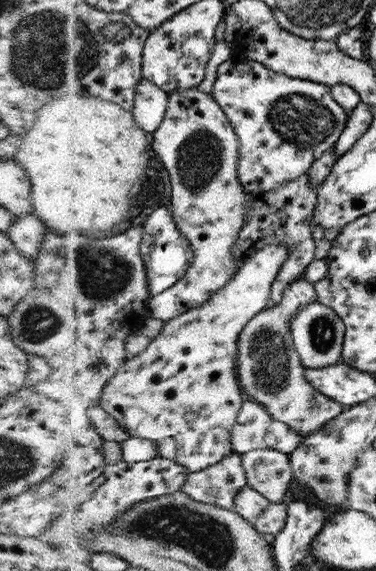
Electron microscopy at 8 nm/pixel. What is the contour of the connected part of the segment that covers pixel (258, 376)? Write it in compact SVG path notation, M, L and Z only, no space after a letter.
M305 273L298 282L292 284L288 289L288 296L280 305L272 305L250 322L245 331L242 332L240 341L240 353L237 373L240 375L241 385L248 398L260 402L267 407L274 419L282 421L293 427L302 434L311 434L326 425L330 420L334 420L342 411L345 411L341 402L334 401L326 394L314 389L306 377L306 367L301 353L295 344L295 337L292 329L294 318L317 301L314 283L306 281Z

